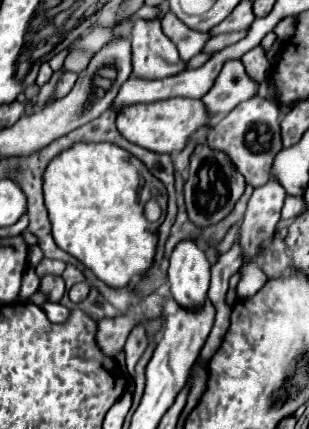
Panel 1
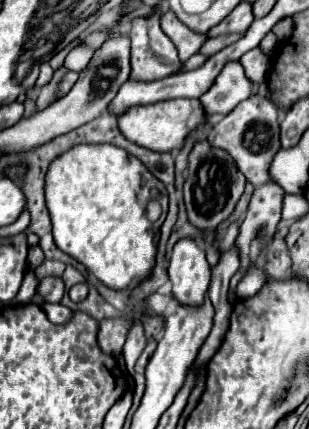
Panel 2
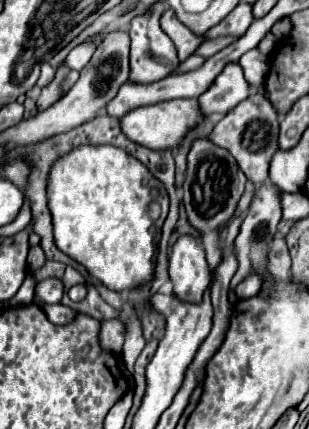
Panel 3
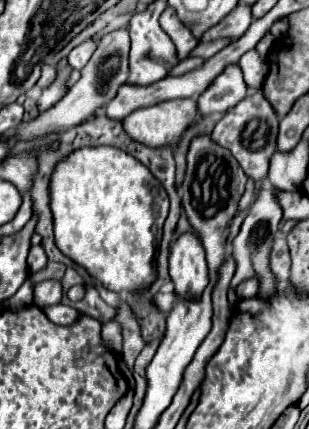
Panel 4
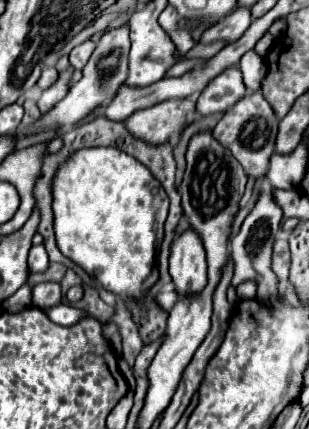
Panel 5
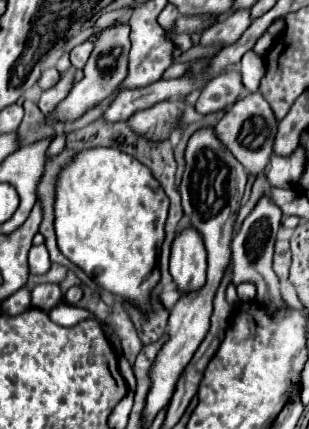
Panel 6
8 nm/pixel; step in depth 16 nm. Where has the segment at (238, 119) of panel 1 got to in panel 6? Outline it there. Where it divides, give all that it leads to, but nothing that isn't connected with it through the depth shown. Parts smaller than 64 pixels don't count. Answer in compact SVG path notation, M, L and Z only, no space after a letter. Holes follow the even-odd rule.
M260 92L246 94L238 98L228 112L220 118L216 124L216 134L222 140L224 146L230 148L230 152L236 156L236 160L246 168L248 174L260 174L268 166L268 158L272 154L272 144L276 136L276 118L268 106L268 102L262 98Z

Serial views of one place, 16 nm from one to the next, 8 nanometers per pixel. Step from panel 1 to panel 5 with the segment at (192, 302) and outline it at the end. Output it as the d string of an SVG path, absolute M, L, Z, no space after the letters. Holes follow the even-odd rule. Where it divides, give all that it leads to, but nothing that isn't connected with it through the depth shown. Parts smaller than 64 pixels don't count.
M184 230L170 252L170 276L180 296L200 292L206 284L206 250L196 230Z

